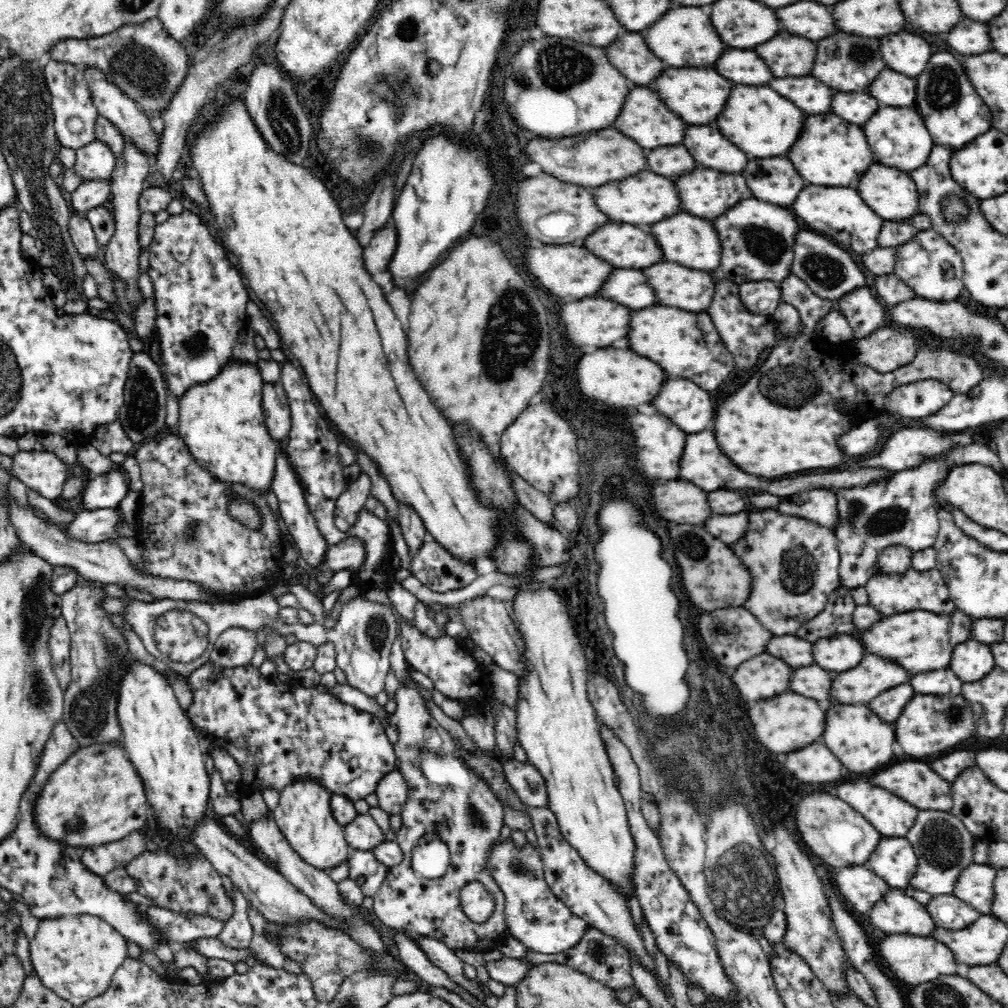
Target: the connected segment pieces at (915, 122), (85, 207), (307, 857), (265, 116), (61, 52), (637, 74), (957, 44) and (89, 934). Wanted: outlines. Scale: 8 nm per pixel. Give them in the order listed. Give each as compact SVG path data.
M914 107L880 108L876 110L876 116L872 116L872 120L864 124L864 132L868 136L868 144L876 162L894 166L907 173L924 165L935 146L925 123Z
M84 181L70 193L71 204L76 214L86 216L89 210L102 206L111 193L111 181Z
M314 779L292 781L279 793L279 803L272 811L272 817L280 833L285 836L292 850L300 855L300 859L324 872L346 862L352 850L347 844L343 826L338 824L332 814L330 796L333 794Z
M262 64L256 68L250 78L250 84L244 98L249 116L252 118L258 132L270 149L278 156L282 154L294 164L304 164L308 156L308 144L312 136L312 124L304 114L298 98L292 90L292 80L282 76L282 71L272 64Z
M156 17L145 20L140 24L127 24L110 34L92 37L88 39L66 39L58 41L51 50L49 59L70 63L78 68L96 68L104 73L111 84L114 84L123 94L126 94L149 119L156 118L153 115L159 111L161 114L170 106L172 98L178 94L180 86L184 84L189 66L186 52L182 45L172 38L162 27L162 23Z
M628 32L616 38L606 50L608 60L638 86L650 84L664 70L664 62L656 60L638 32Z
M962 18L950 32L946 42L960 54L982 54L990 48L988 26Z
M66 915L41 919L29 944L32 968L46 988L75 1007L100 997L116 969L128 957L128 944L111 924L94 915Z

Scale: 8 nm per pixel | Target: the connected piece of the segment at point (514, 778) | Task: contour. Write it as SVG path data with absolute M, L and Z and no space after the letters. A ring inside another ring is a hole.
M515 758L509 760L509 763L502 763L507 781L524 803L534 807L546 807L549 804L545 778L533 764Z

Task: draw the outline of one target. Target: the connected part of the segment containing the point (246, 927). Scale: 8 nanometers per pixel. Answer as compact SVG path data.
M233 881L230 883L229 890L234 903L234 914L224 924L224 928L222 928L217 937L228 947L247 949L253 934L252 925L248 920L246 911L248 899Z

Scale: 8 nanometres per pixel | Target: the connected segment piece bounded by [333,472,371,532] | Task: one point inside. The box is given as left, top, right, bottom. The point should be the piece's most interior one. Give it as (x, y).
(349, 504)

